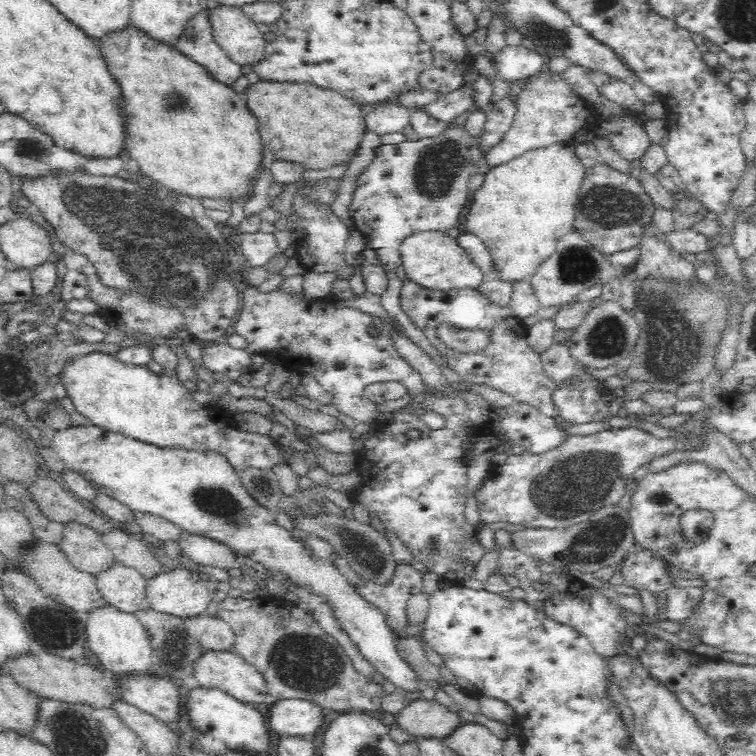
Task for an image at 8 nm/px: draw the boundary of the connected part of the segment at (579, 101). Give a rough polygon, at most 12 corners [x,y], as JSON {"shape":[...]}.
{"shape":[[547,67],[522,85],[512,126],[484,154],[498,166],[572,141],[590,103]]}

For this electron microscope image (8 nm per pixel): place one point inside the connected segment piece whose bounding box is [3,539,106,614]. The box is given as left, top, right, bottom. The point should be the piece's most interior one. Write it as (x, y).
(44, 563)

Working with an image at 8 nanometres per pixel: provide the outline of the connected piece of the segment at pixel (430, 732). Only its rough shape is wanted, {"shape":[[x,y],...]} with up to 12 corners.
{"shape":[[412,700],[397,712],[407,738],[444,738],[460,723],[438,700]]}

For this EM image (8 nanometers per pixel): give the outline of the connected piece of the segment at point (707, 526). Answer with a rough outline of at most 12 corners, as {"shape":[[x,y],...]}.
{"shape":[[709,510],[684,511],[686,543],[705,547],[713,526]]}

